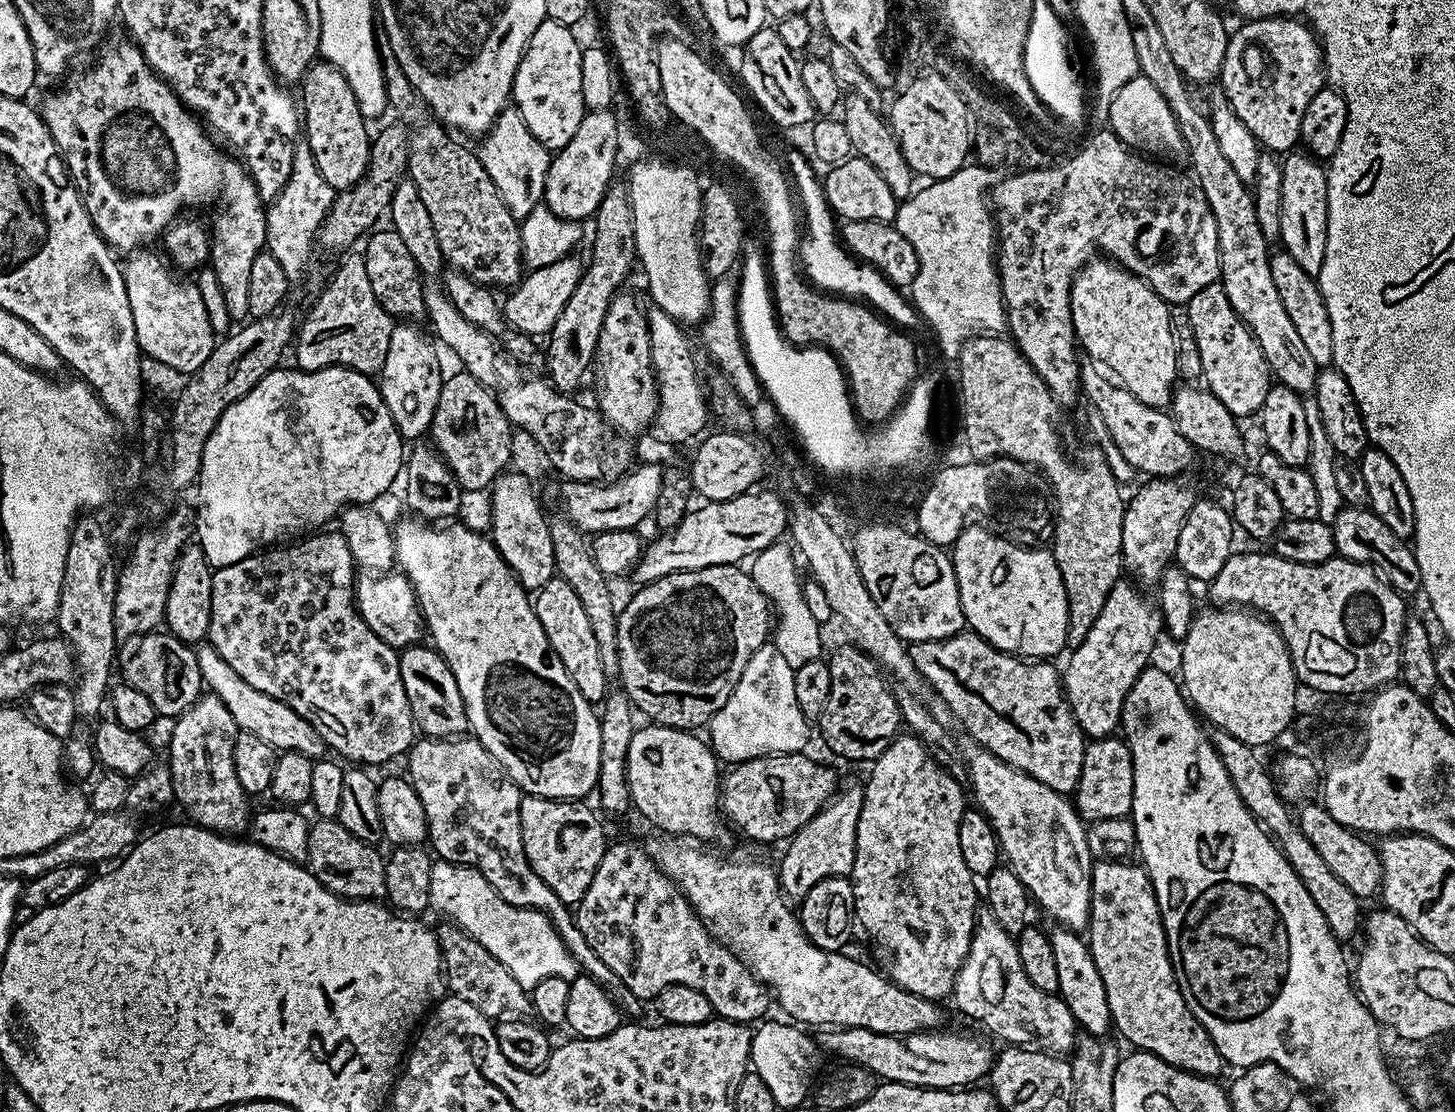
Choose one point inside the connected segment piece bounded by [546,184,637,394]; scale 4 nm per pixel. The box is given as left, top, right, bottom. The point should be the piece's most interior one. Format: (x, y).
(574, 340)

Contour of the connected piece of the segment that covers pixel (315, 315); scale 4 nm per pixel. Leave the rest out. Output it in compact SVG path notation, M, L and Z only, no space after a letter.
M352 250L343 257L344 260L340 264L340 269L336 272L336 277L328 284L328 289L321 294L316 300L316 305L308 312L308 317L302 320L302 323L298 328L298 335L294 340L294 352L296 348L296 361L294 361L295 367L301 372L317 372L323 368L335 368L337 366L341 368L352 368L355 372L362 372L365 374L378 374L382 370L382 366L386 362L386 350L390 350L390 334L394 327L393 317L388 315L386 310L382 310L382 306L378 302L378 298L374 298L374 289L370 286L370 277L366 275L366 262L363 255L359 251Z

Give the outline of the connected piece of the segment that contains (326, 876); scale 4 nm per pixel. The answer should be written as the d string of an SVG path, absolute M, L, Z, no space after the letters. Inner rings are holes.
M317 819L310 827L306 867L308 871L314 874L314 878L318 878L318 882L322 882L322 886L326 890L330 890L335 896L339 896L341 900L380 902L388 895L386 870L384 869L386 860L383 855L380 857L380 850L377 845L362 842L362 838L354 838L354 834L350 834L350 830L346 830L346 826L342 826L339 819Z

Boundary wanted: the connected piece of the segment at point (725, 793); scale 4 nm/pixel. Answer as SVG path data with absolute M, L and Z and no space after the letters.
M791 752L788 756L763 756L746 760L728 771L723 773L720 785L720 806L723 819L727 823L729 820L742 835L749 836L752 840L761 840L764 844L772 844L775 840L784 842L795 836L796 831L806 826L806 822L810 822L819 814L824 805L838 791L834 769L827 768L826 765L819 764L816 760L811 760L808 754L798 752Z

